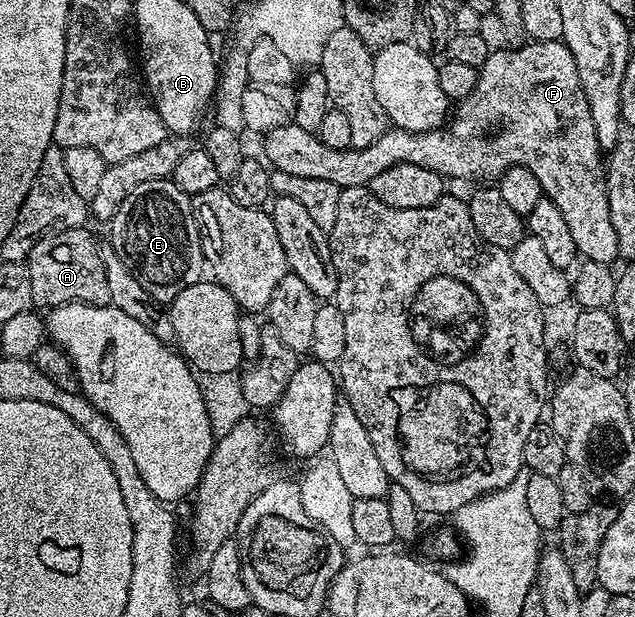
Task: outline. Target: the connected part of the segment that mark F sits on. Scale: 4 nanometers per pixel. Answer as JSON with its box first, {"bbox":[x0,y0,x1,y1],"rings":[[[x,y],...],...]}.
{"bbox":[262,40,619,265],"rings":[[[541,40],[524,42],[521,47],[511,47],[510,49],[495,49],[488,54],[487,60],[484,61],[482,67],[479,68],[479,76],[477,77],[477,85],[473,89],[473,93],[469,93],[469,97],[458,100],[456,109],[450,116],[449,122],[440,127],[437,131],[401,131],[398,129],[389,129],[383,135],[379,135],[373,145],[368,147],[348,147],[347,149],[329,149],[329,145],[325,145],[319,139],[318,134],[313,131],[306,131],[295,124],[294,121],[275,127],[271,131],[266,132],[262,136],[263,151],[266,162],[272,168],[281,173],[293,173],[293,177],[317,177],[317,181],[333,181],[333,185],[337,185],[340,189],[345,187],[367,187],[373,181],[373,177],[377,177],[377,173],[381,173],[385,169],[389,169],[395,163],[413,163],[421,165],[427,169],[433,169],[438,175],[451,179],[483,179],[479,181],[491,181],[496,177],[504,175],[511,167],[527,167],[533,177],[537,177],[537,181],[541,181],[541,189],[544,196],[553,201],[553,205],[557,205],[557,209],[561,209],[561,217],[565,217],[565,222],[569,225],[569,233],[573,236],[573,245],[576,252],[584,260],[592,259],[598,263],[608,265],[614,264],[619,259],[619,250],[617,249],[617,232],[613,229],[613,221],[609,219],[609,197],[607,196],[607,172],[605,170],[605,159],[601,154],[601,148],[597,141],[597,133],[594,129],[593,114],[590,113],[589,101],[582,91],[581,78],[578,77],[578,66],[574,61],[573,53],[566,47],[565,43],[560,40]]]}

